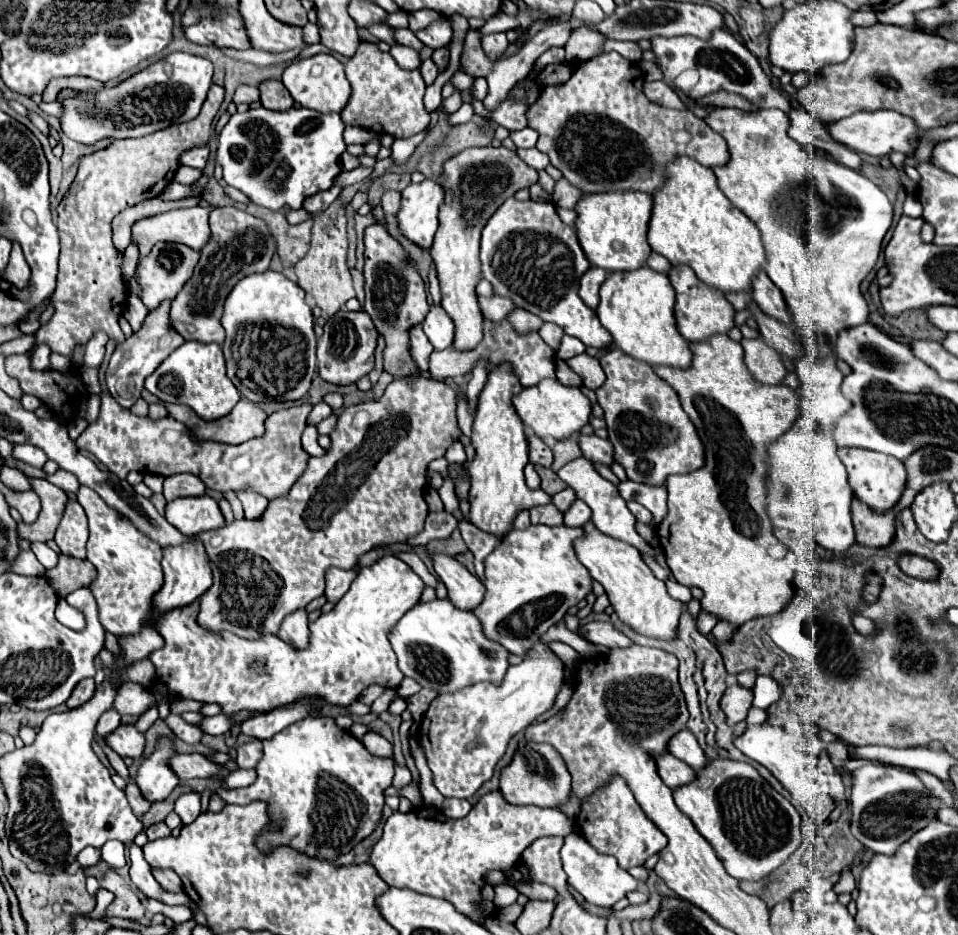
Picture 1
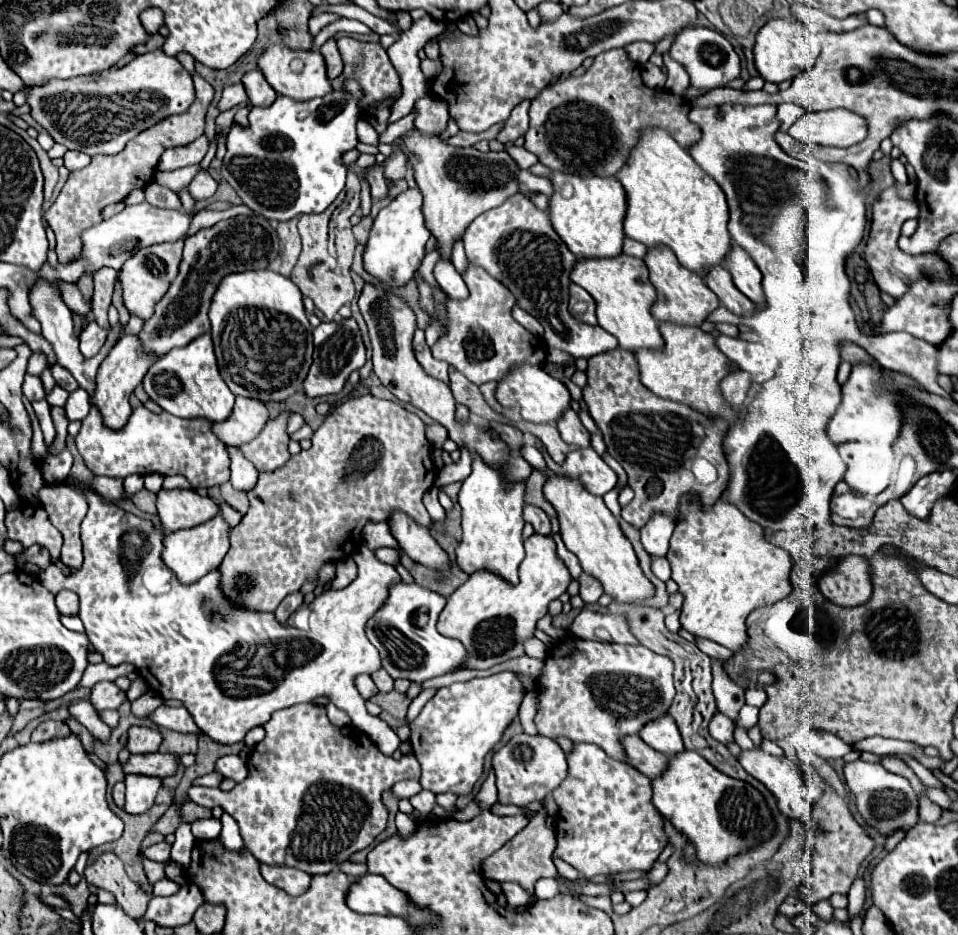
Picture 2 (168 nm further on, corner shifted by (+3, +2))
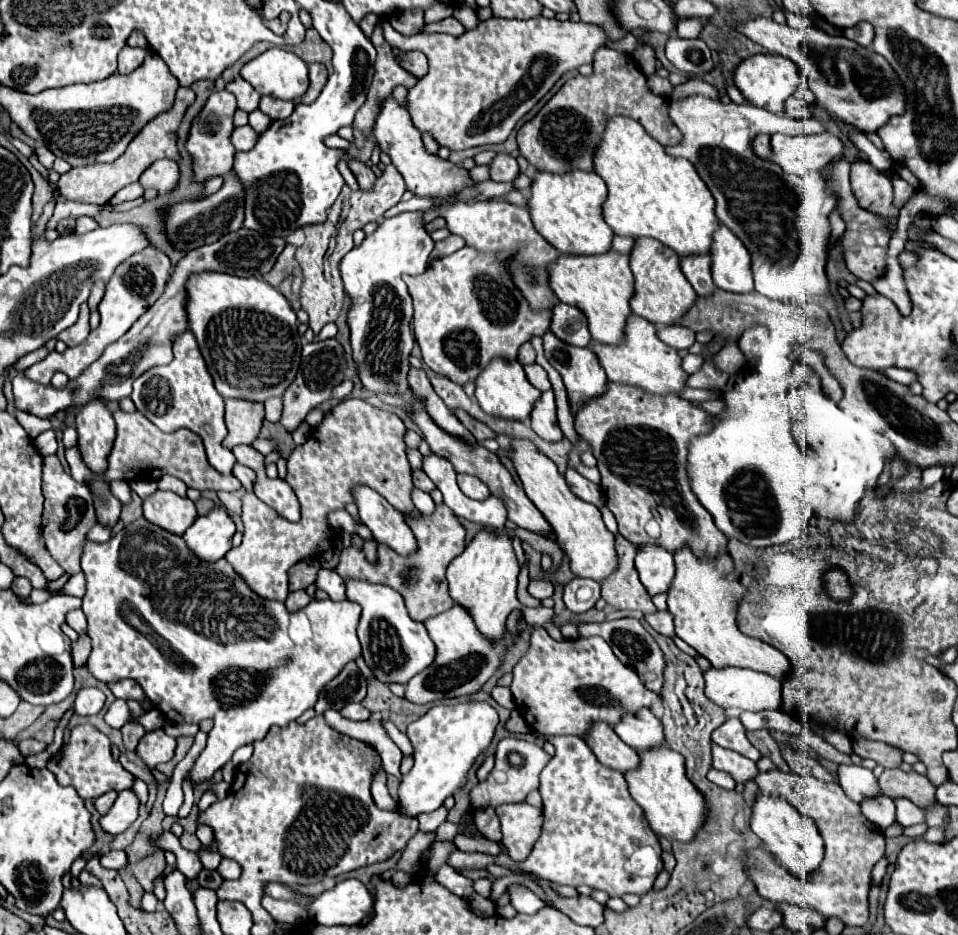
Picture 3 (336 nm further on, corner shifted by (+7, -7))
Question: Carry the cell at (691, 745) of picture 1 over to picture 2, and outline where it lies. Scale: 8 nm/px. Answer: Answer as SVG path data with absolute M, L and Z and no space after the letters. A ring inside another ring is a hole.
M665 715L665 717L661 717L659 721L647 723L647 725L641 729L639 737L641 737L647 745L651 745L653 749L661 751L661 753L667 755L667 757L669 757L669 755L673 757L673 755L679 755L681 751L685 751L681 733L679 733L679 729L677 729L677 725L675 725L675 721L673 721L671 715Z

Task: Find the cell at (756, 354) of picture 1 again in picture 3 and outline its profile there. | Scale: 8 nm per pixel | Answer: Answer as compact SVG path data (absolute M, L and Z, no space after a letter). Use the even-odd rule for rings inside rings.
M611 382L603 398L595 398L575 416L577 434L589 442L597 458L601 488L607 498L605 506L613 512L619 534L633 546L657 544L671 554L687 546L699 558L727 554L727 536L717 530L711 514L691 492L685 472L689 440L697 434L707 434L717 424L717 418L711 422L709 416L705 410L699 410L675 394L651 398L651 394L643 394L637 386ZM651 518L657 520L661 528L657 540L645 532Z

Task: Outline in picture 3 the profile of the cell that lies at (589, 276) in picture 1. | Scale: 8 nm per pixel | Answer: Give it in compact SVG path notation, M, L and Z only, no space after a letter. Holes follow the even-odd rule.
M557 304L553 308L553 322L549 330L561 342L567 342L571 346L587 346L587 342L591 342L585 316L579 314L579 310L569 304Z

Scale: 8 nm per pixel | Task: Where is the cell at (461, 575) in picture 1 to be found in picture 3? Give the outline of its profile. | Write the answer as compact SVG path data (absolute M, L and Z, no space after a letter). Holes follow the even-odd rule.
M353 486L353 498L361 522L373 532L377 542L391 546L403 556L415 552L417 542L411 534L411 528L405 524L405 516L395 510L379 492L369 486Z

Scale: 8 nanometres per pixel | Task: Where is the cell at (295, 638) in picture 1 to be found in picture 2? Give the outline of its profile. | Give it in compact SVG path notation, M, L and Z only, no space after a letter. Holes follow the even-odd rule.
M297 591L297 593L293 593L291 597L287 597L287 599L277 607L275 619L277 619L279 623L287 623L289 617L291 617L301 605L303 605L303 595Z

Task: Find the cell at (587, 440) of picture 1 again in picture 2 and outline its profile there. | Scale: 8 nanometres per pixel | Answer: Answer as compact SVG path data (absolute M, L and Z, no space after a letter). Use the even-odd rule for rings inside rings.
M569 409L559 421L557 421L557 429L563 437L565 443L571 443L579 449L585 449L585 447L591 447L591 433L583 427L583 423L579 421L579 415Z

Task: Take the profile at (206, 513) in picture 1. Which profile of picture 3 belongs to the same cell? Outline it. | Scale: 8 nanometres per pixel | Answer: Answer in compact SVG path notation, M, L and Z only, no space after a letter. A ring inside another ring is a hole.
M157 490L143 500L143 516L173 534L183 534L195 522L197 510L189 498L181 498L175 492Z

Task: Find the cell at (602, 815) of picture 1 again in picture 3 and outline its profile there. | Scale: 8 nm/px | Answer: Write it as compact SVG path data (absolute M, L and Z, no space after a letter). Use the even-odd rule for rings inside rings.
M551 736L549 742L555 746L555 756L549 760L547 768L543 768L539 786L545 822L529 858L525 862L511 860L500 843L501 852L497 856L457 850L447 863L463 870L482 870L494 863L512 871L535 872L545 880L567 886L585 884L599 888L609 896L641 896L649 892L663 867L663 850L645 824L643 810L635 806L623 774L599 764L579 736Z

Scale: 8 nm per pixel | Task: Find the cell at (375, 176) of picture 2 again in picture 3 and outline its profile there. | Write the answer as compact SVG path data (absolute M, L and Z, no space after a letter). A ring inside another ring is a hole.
M347 158L347 164L349 164L351 172L355 174L355 178L357 178L359 186L361 186L363 190L371 190L373 182L377 180L377 178L375 178L375 174L371 172L371 168L369 168L367 164L363 164L363 162L359 162L359 160L355 160L355 158Z

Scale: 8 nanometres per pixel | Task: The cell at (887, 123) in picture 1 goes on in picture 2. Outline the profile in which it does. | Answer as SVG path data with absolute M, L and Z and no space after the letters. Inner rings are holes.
M831 109L821 113L805 113L789 127L787 133L805 145L851 147L861 143L869 129L865 117L859 117L849 109Z

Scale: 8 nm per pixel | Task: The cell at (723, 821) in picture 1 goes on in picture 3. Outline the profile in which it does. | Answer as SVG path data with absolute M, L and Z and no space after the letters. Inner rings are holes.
M657 746L651 750L639 752L639 766L625 772L625 780L633 800L645 810L645 818L655 834L661 834L669 840L689 842L705 820L705 798L685 776L685 760L679 752L669 750L667 746Z

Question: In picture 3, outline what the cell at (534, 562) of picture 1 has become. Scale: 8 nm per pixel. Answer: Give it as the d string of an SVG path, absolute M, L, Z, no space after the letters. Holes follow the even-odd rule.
M453 606L451 610L433 616L425 622L425 628L431 636L431 640L437 646L437 658L427 666L427 670L415 674L411 682L405 686L405 698L413 704L429 704L445 698L459 698L459 696L469 696L481 690L481 686L493 676L493 672L499 668L503 654L509 650L513 644L511 632L499 642L489 644L489 640L479 634L479 630L473 624L473 618L463 606Z

